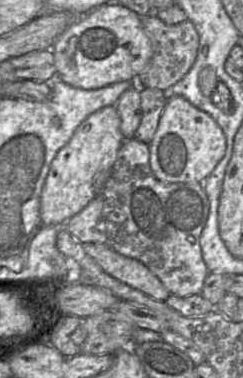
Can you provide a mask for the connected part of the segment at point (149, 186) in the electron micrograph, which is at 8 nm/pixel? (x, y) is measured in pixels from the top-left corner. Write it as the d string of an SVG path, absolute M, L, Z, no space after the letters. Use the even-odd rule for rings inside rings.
M136 138L124 140L110 175L99 194L67 221L66 229L81 244L99 243L136 259L156 275L170 294L179 297L201 294L209 271L202 258L199 239L209 214L209 201L203 183L166 183L159 181L149 164L149 144Z

